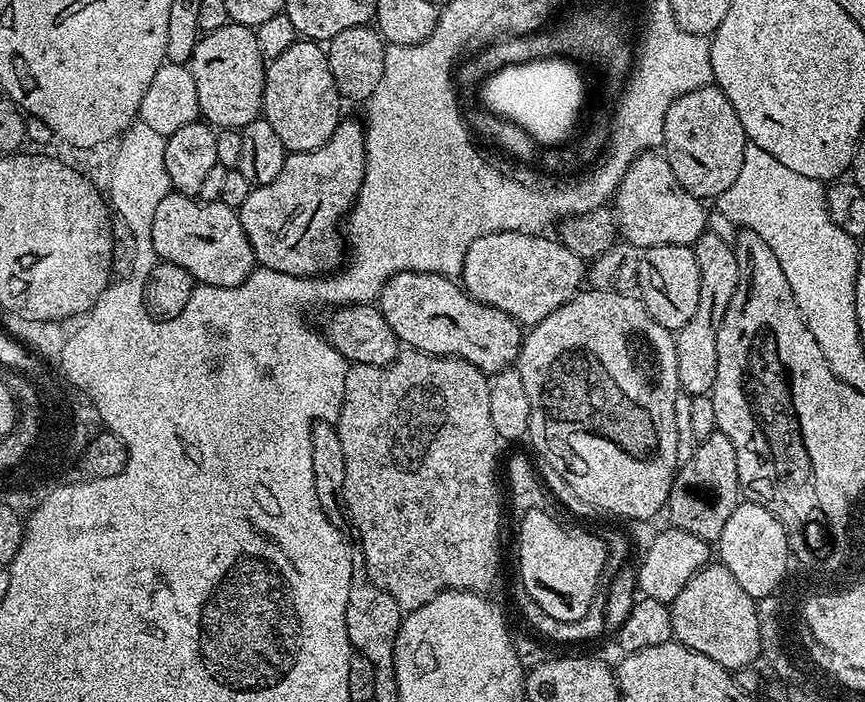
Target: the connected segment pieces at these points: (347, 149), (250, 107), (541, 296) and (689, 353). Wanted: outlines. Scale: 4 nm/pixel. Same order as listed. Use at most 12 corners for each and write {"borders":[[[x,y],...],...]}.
{"borders":[[[364,125],[289,152],[238,210],[261,268],[313,278],[346,260]],[[229,23],[196,41],[190,61],[200,115],[245,128],[262,112],[265,65],[234,45],[253,29]],[[559,239],[470,242],[462,287],[542,322],[581,291],[586,264]],[[707,230],[694,247],[698,310],[675,333],[680,391],[711,393],[718,330],[738,286],[733,245]]]}

